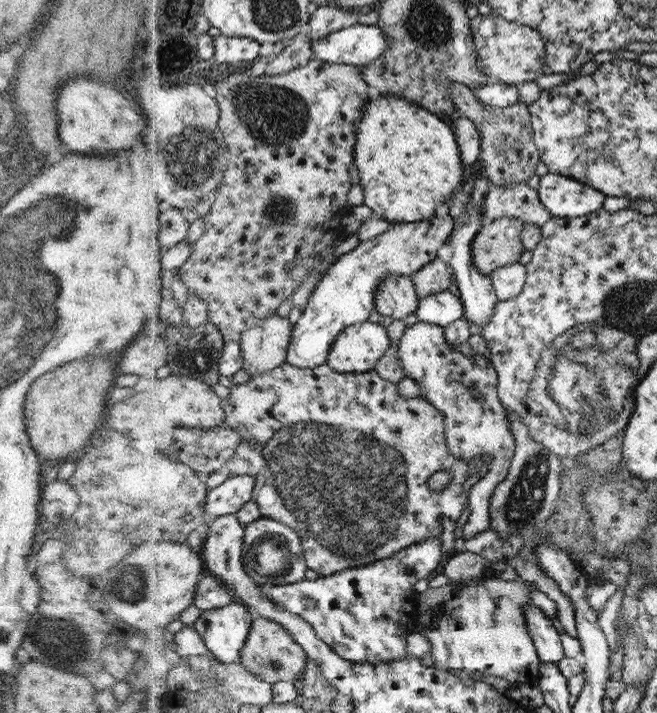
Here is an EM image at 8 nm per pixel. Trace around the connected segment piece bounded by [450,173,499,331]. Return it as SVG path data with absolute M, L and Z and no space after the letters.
M483 173L478 175L475 189L472 192L472 195L470 195L470 200L468 200L466 208L464 208L465 212L462 217L464 217L465 220L463 220L463 223L453 231L451 234L452 239L450 240L450 246L454 249L454 255L450 261L450 266L454 273L454 280L456 280L455 285L458 286L458 290L460 291L460 300L464 305L463 316L467 319L474 331L478 330L480 326L484 326L489 321L496 303L499 301L494 292L491 280L475 268L471 255L471 242L473 236L478 233L485 224L481 217L481 209L482 206L484 206L484 200L486 200L484 194L489 192L490 187L490 182Z

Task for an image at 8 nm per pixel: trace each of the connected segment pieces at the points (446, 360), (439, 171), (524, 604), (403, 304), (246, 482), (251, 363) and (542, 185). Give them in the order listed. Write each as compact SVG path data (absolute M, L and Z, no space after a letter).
M419 320L407 326L397 347L406 376L420 385L418 397L425 398L443 413L447 447L462 460L476 458L484 453L491 456L488 473L469 490L470 517L462 530L466 542L490 528L491 496L496 485L506 478L516 451L504 407L500 405L497 395L497 372L482 355L475 354L474 358L467 358L458 348L449 344L446 328L438 324Z
M396 95L381 96L366 105L365 115L360 123L357 144L356 166L361 172L361 185L365 191L365 204L374 209L376 215L395 223L414 223L434 216L440 202L452 196L464 176L456 136L452 128L430 110L420 108Z
M489 569L478 585L467 585L457 596L446 602L442 608L442 616L438 616L438 621L432 621L431 629L425 632L432 644L429 654L432 655L435 667L442 670L456 668L467 673L480 672L483 676L492 675L516 685L538 684L541 660L527 628L527 620L524 619L524 612L530 604L531 588L527 584L500 580L499 577L492 576Z
M390 275L379 288L376 299L377 310L383 316L403 319L416 313L419 300L410 275Z
M231 475L224 483L210 490L207 512L217 517L237 514L255 500L255 476Z
M277 313L240 338L245 370L252 376L266 374L287 363L295 335L295 325Z
M547 173L539 180L537 191L542 205L560 218L576 218L603 209L606 197L592 185L569 176Z

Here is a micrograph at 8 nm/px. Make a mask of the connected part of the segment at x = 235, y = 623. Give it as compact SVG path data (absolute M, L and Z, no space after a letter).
M237 601L225 608L204 611L194 627L220 660L238 663L242 661L243 648L250 639L254 622L249 606Z

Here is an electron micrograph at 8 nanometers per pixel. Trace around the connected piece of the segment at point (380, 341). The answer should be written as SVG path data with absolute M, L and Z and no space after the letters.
M365 322L348 327L331 350L328 364L342 373L367 373L376 370L380 360L390 350L392 340L388 328L380 323Z

